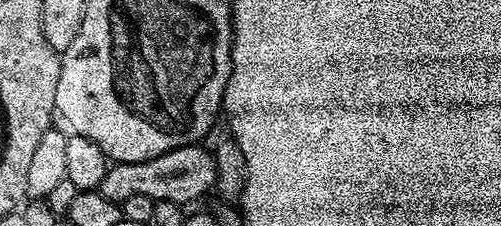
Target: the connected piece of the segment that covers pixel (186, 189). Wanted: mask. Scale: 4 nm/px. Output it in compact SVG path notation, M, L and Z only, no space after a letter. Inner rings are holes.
M200 144L179 146L162 156L154 156L150 160L118 162L109 165L106 176L98 188L100 194L106 196L106 200L114 200L119 203L130 200L130 196L150 196L156 202L161 202L162 200L170 200L181 204L196 202L203 194L209 193L211 195L216 185L216 159L211 149L203 150L202 147L203 145Z

